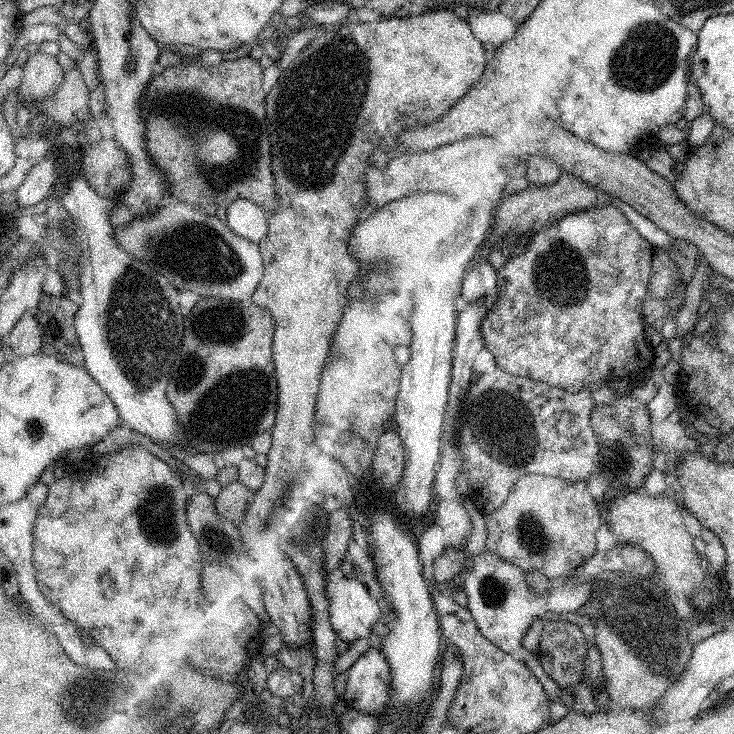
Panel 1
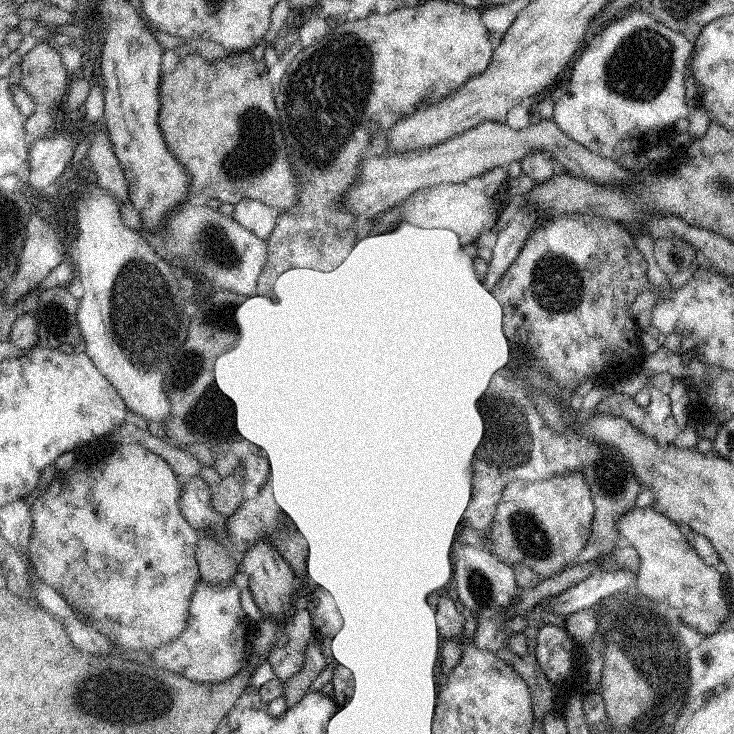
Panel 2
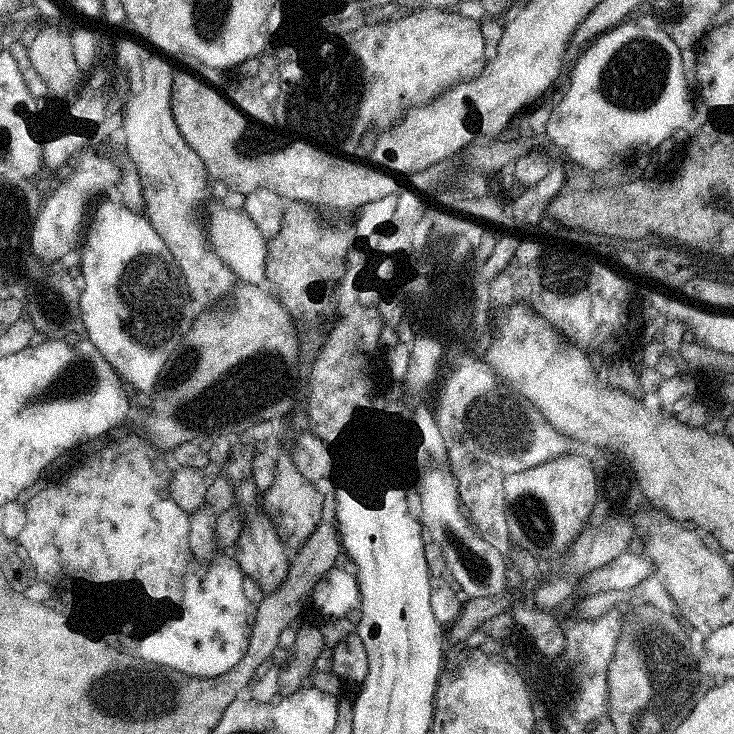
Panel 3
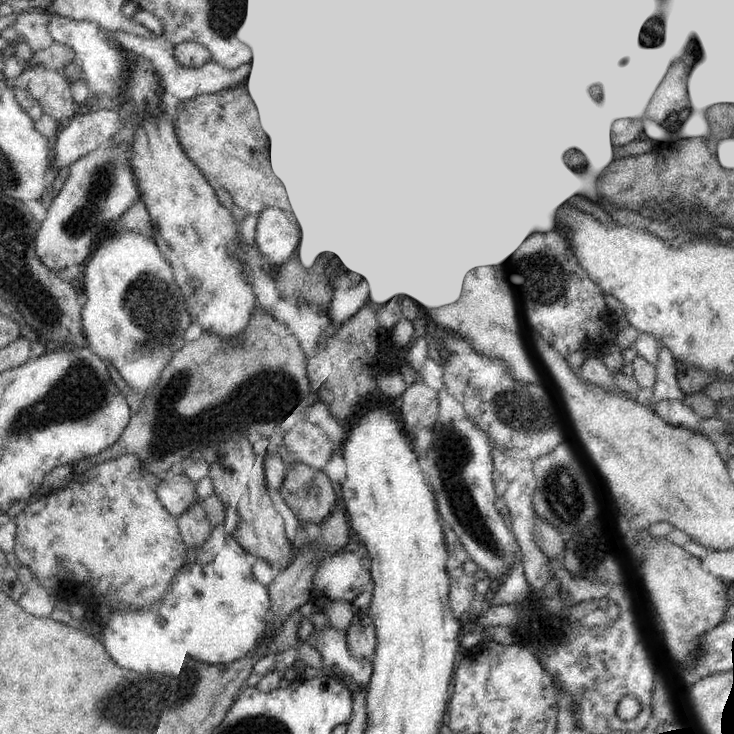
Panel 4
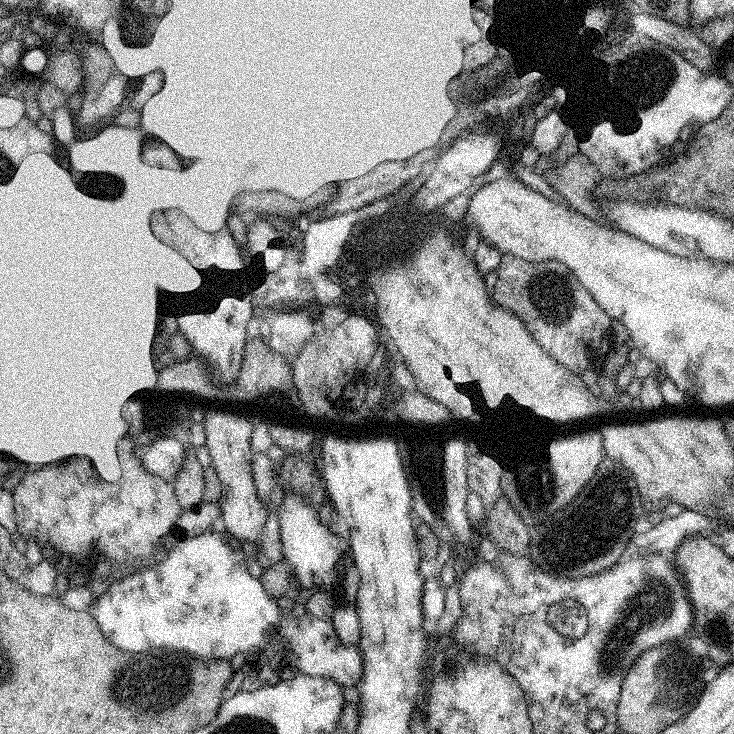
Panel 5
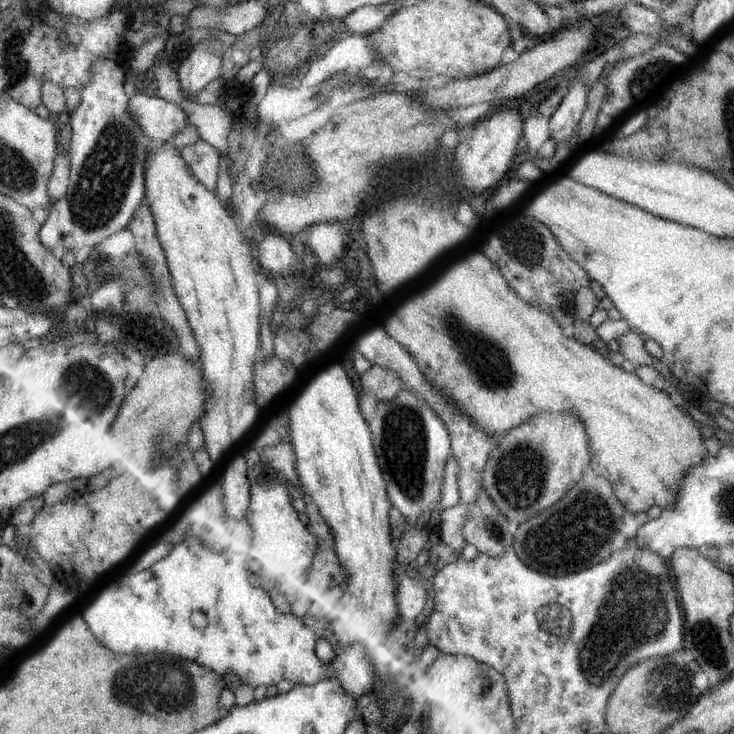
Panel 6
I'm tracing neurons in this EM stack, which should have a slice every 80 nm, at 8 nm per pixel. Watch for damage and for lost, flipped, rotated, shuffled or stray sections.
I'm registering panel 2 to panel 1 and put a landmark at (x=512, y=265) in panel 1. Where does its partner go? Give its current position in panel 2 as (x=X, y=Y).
(x=507, y=272)

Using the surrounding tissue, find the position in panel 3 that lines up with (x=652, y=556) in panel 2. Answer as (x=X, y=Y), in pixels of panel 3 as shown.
(x=655, y=550)

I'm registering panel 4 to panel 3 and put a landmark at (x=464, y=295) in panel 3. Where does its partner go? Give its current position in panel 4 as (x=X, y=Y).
(x=483, y=289)

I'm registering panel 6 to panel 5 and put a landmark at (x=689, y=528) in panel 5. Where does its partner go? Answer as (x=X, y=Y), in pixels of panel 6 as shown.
(x=673, y=534)

